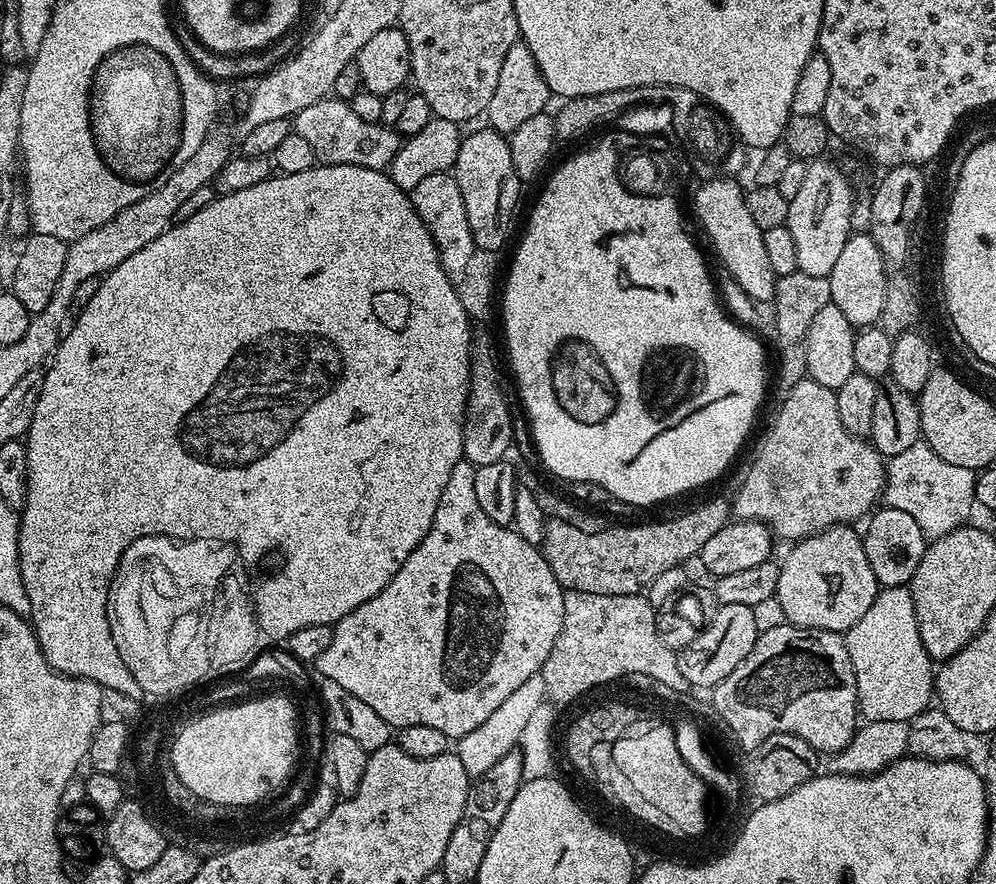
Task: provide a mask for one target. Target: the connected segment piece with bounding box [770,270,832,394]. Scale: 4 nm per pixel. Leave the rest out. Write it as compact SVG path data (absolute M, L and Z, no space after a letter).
M797 270L794 274L786 274L777 279L776 292L771 298L770 307L772 307L772 320L776 323L776 344L780 347L781 393L787 394L798 381L807 377L808 367L806 366L806 350L803 348L804 339L808 336L810 322L814 322L814 314L818 314L818 310L822 310L822 306L831 303L830 282L826 276L814 278L812 274Z

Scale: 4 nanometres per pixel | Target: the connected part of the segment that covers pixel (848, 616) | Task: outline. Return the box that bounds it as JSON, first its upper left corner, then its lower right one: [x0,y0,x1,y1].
[776,524,878,634]

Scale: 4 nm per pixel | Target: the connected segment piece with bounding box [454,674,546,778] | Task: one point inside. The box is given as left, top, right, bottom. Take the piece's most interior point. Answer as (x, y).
(501, 733)

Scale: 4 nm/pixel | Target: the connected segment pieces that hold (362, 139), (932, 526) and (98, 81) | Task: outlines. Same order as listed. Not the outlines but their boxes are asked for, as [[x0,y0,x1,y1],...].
[[294,98,402,169],[883,440,977,541],[88,44,184,173]]

